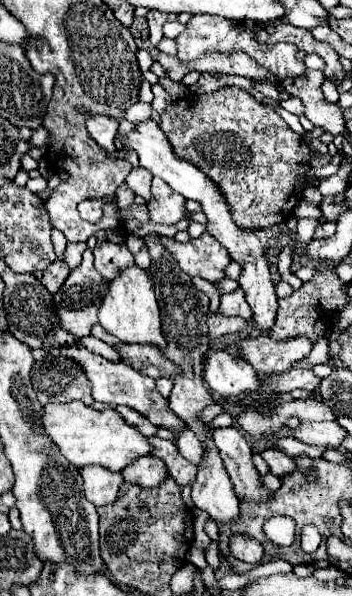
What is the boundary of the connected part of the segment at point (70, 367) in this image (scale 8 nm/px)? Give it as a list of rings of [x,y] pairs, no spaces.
[[[46,356],[32,366],[32,386],[40,404],[80,400],[86,406],[94,402],[82,370],[70,358]]]

